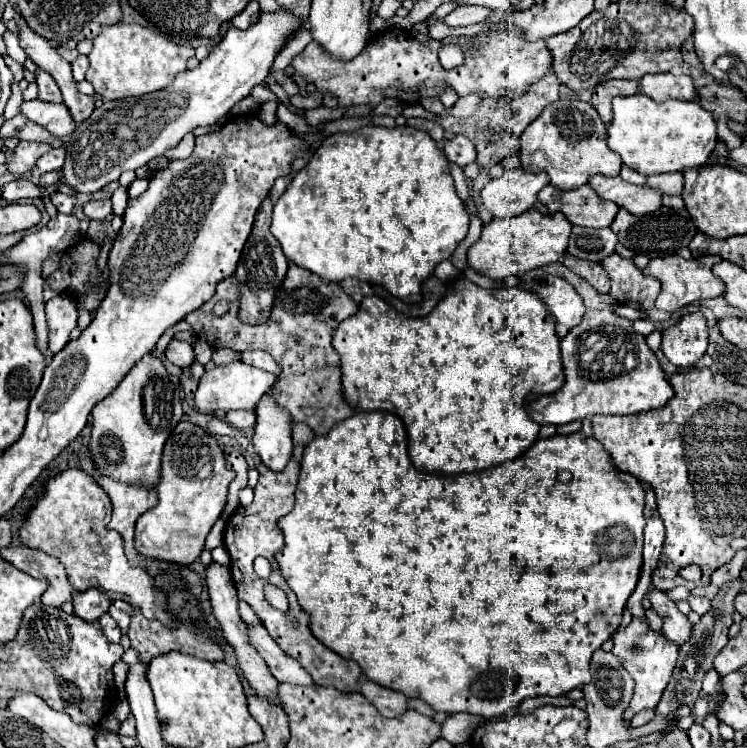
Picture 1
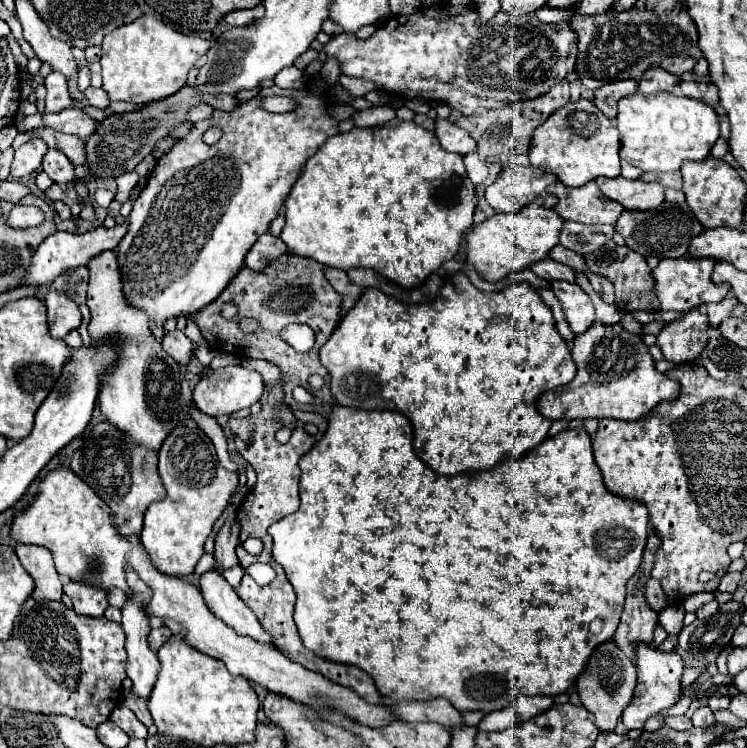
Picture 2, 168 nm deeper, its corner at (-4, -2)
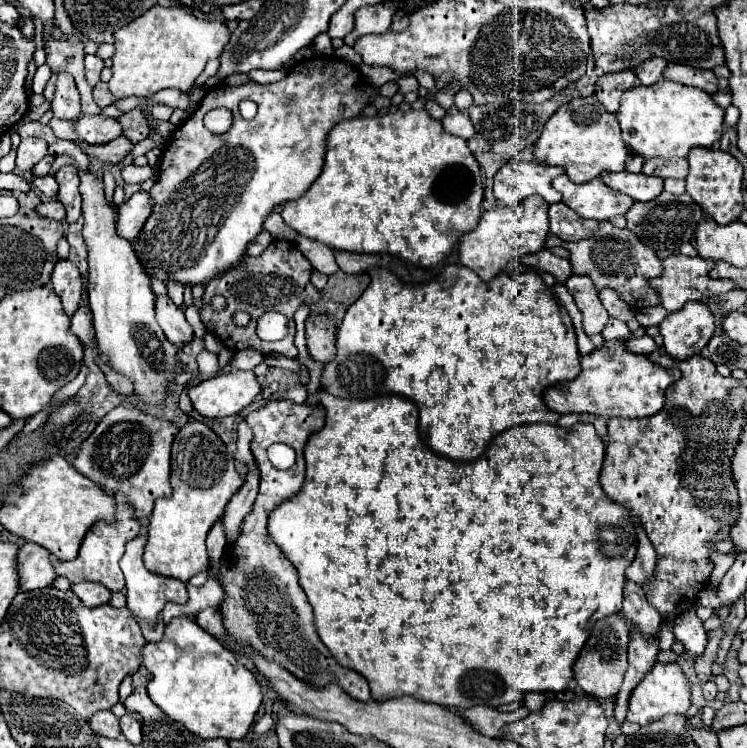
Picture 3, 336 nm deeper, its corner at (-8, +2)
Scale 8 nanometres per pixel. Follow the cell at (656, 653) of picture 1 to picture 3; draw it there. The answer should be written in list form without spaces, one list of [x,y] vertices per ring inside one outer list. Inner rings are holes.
[[[656,663],[652,667],[652,671],[632,691],[626,719],[632,723],[638,723],[640,727],[646,727],[652,721],[658,721],[668,713],[682,713],[684,715],[688,711],[688,707],[690,707],[690,687],[688,687],[688,681],[684,677],[682,669],[676,663],[668,663],[668,665]]]

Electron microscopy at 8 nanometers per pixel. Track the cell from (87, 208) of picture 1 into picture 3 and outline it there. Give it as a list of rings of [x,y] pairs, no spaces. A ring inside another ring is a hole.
[[[32,175],[32,185],[34,185],[42,195],[46,195],[46,197],[50,197],[50,199],[56,199],[56,195],[58,195],[58,185],[56,185],[56,181],[54,181],[52,177]]]

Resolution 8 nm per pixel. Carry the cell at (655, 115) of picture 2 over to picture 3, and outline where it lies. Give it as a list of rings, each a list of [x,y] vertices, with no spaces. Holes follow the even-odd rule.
[[[666,79],[626,91],[616,117],[620,121],[626,147],[644,159],[688,157],[692,147],[712,147],[724,133],[724,109],[718,107],[706,91]]]

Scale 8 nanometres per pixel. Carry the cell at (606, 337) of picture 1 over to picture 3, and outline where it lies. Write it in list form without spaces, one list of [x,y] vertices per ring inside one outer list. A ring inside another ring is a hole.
[[[606,341],[602,349],[594,349],[582,359],[582,371],[576,379],[548,387],[544,391],[544,401],[548,409],[558,415],[592,413],[606,419],[640,419],[652,417],[662,409],[664,391],[674,381],[674,373],[652,363],[646,355],[630,353],[624,347],[624,341]]]

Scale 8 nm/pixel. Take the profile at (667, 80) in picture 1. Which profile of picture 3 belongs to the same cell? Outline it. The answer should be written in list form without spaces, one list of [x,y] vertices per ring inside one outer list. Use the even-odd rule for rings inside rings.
[[[652,57],[652,59],[646,59],[644,63],[640,63],[634,69],[634,73],[642,85],[652,85],[662,77],[664,67],[666,67],[666,61],[662,57]]]

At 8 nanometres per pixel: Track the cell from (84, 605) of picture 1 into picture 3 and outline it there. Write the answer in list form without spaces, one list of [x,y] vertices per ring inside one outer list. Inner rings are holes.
[[[94,581],[74,583],[70,589],[72,589],[72,591],[82,599],[82,603],[86,603],[88,607],[102,605],[102,603],[108,603],[108,601],[110,601],[110,591],[108,591],[106,587],[102,587],[100,583],[94,583]]]

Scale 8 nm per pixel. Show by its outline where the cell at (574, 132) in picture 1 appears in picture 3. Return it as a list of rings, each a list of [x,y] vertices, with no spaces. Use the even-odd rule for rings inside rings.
[[[592,95],[572,99],[548,119],[540,139],[534,143],[534,157],[540,163],[562,167],[574,183],[588,183],[602,171],[624,171],[628,149],[622,141],[616,115],[608,113]]]

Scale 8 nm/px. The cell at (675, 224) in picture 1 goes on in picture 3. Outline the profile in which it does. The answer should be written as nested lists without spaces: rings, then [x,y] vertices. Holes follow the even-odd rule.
[[[664,191],[652,201],[646,201],[646,203],[636,201],[626,213],[626,219],[628,219],[628,229],[634,231],[638,239],[642,239],[642,243],[652,247],[654,251],[660,251],[660,249],[678,251],[682,243],[688,243],[694,237],[696,225],[702,219],[702,209],[692,201],[688,193],[672,195]]]

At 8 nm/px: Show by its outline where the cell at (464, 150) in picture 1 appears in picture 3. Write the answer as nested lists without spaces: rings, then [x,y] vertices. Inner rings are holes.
[[[450,107],[446,117],[442,119],[442,125],[448,133],[452,135],[458,135],[462,139],[470,139],[474,135],[474,127],[472,127],[472,121],[470,117],[466,115],[466,111],[458,111],[456,107]]]

